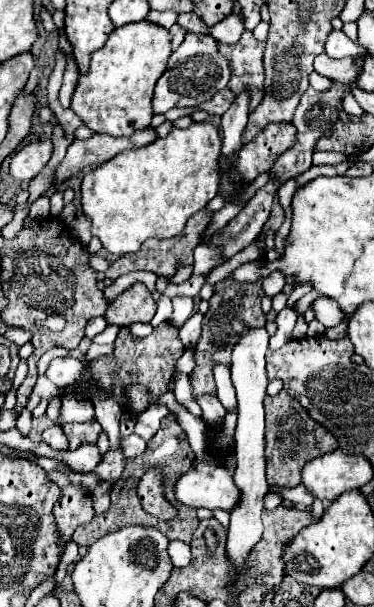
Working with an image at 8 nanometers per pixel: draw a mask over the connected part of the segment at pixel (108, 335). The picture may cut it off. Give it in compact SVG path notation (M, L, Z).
M108 325L106 329L102 333L95 336L92 341L100 345L114 343L118 336L118 332L118 326Z

